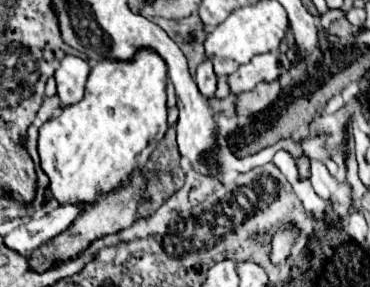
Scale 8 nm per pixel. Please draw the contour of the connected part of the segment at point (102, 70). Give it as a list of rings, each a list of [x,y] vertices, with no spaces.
[[[138,51],[132,61],[100,61],[92,67],[84,99],[64,107],[60,115],[46,121],[38,131],[40,167],[48,175],[50,185],[44,199],[54,199],[58,205],[94,205],[102,195],[126,187],[134,171],[140,171],[150,153],[166,133],[166,67],[154,51]]]

